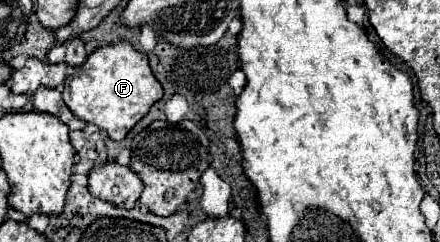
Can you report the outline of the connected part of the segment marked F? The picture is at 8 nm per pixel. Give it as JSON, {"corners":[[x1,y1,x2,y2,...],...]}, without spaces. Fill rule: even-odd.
{"corners":[[127,41,99,47,83,65,71,69,71,79,65,81,63,89,63,101,71,113,107,131,115,141,121,141,161,97,163,87,155,79,147,55]]}

